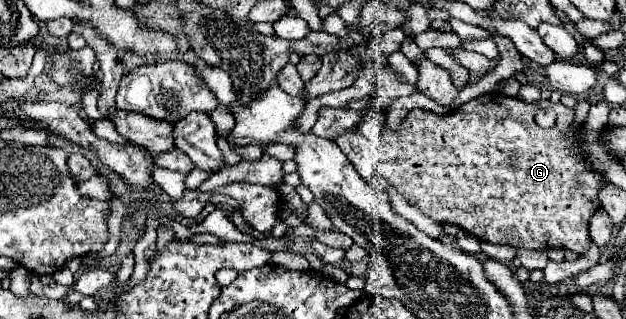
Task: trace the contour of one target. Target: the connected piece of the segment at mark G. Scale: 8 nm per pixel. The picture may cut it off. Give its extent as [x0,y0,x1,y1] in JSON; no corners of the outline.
[377,91,609,255]

